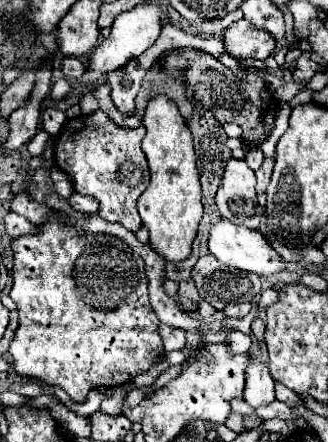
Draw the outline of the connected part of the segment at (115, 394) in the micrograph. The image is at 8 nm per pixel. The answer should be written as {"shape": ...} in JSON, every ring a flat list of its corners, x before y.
{"shape":[[132,384,112,390,112,396,110,396,110,398,106,398,106,400,102,402,102,406,100,406,100,410,98,410,98,412,108,414,108,416,112,416,112,418,120,416,120,414,122,414,124,400,126,400,126,396,128,396,128,392,130,392,130,390,132,390]]}

